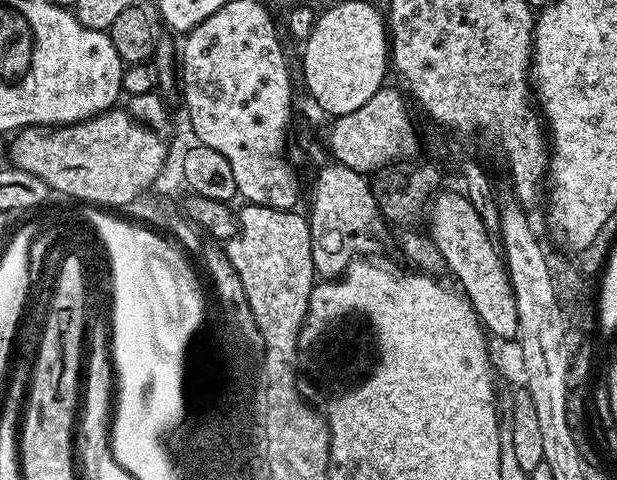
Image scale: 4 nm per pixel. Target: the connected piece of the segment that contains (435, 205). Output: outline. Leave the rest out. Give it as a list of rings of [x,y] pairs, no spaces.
[[[441,190],[429,204],[429,219],[428,232],[440,249],[449,274],[454,275],[453,280],[470,299],[482,326],[493,338],[515,340],[519,327],[518,315],[503,254],[472,203],[463,192]]]

